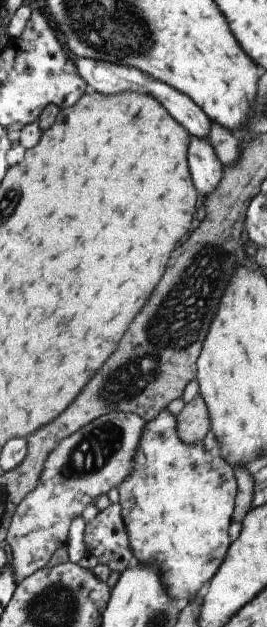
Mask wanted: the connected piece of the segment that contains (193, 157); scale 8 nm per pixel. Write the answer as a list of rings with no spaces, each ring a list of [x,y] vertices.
[[[189,135],[187,143],[188,171],[195,190],[200,195],[200,201],[204,201],[204,197],[215,188],[221,178],[223,165],[206,138]]]

